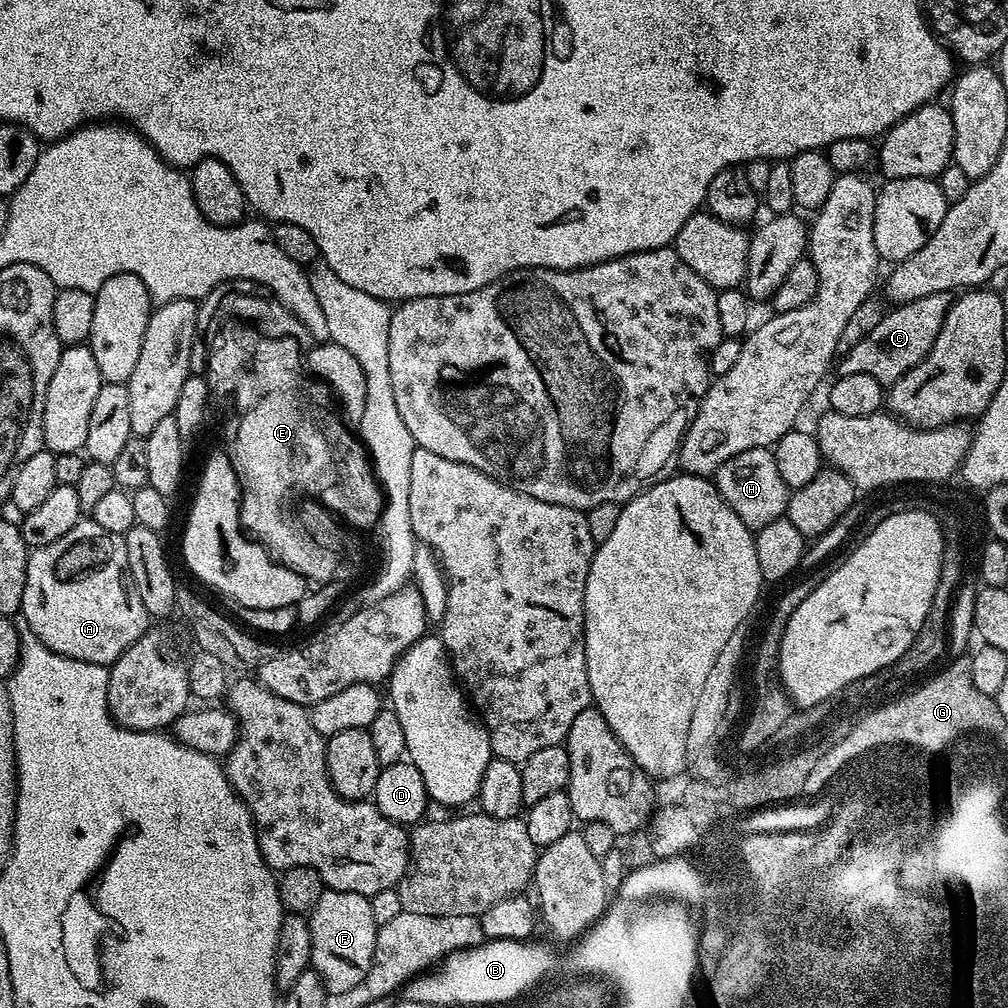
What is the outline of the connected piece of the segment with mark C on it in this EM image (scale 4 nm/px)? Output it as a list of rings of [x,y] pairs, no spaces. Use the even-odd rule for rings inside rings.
[[[939,292],[926,294],[926,298],[918,298],[914,302],[897,304],[889,307],[884,317],[874,330],[862,337],[853,349],[841,355],[838,360],[839,375],[870,374],[870,378],[878,378],[878,382],[890,386],[904,372],[910,371],[934,346],[934,338],[938,338],[938,330],[942,330],[942,322],[950,310],[953,293]]]

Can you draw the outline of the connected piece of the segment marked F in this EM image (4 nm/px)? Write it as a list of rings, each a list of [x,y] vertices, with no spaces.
[[[328,888],[322,898],[318,898],[318,906],[314,906],[308,916],[310,926],[310,942],[312,943],[312,963],[314,970],[323,973],[324,980],[328,981],[329,988],[336,989],[340,996],[348,994],[361,987],[370,970],[368,959],[371,956],[372,940],[376,936],[378,925],[374,922],[374,914],[370,914],[370,902],[368,897],[357,892],[343,892]]]

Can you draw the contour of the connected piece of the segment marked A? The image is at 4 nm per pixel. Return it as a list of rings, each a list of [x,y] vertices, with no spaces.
[[[81,518],[62,538],[28,553],[26,586],[22,590],[19,615],[45,646],[63,656],[110,666],[128,647],[149,631],[150,617],[128,569],[123,536],[102,530],[91,518]]]

